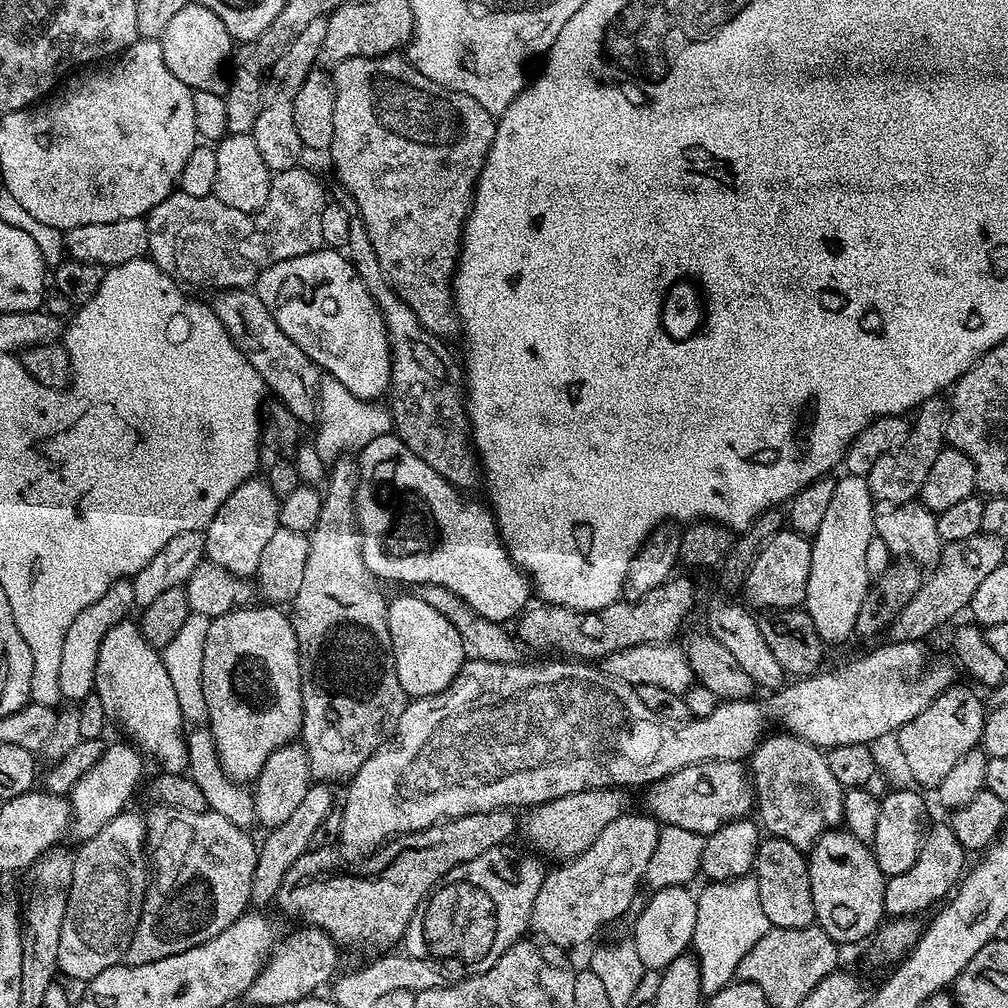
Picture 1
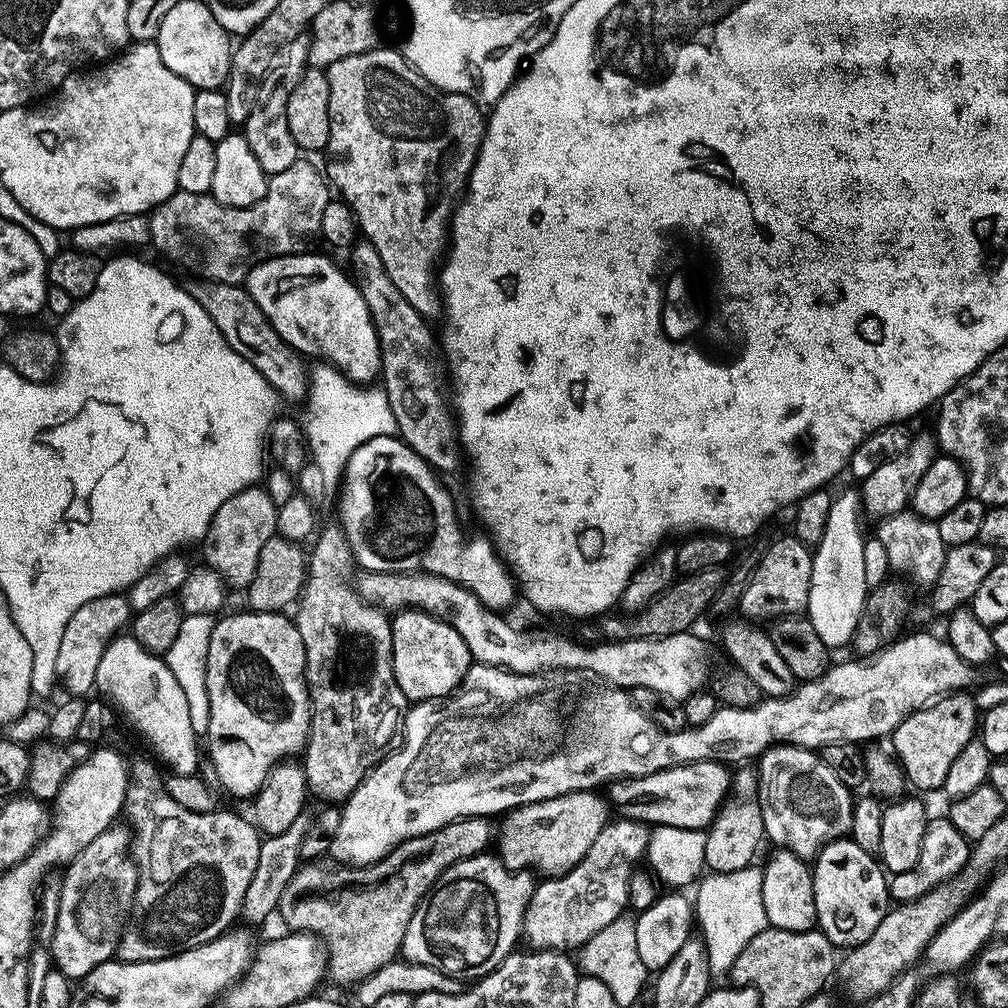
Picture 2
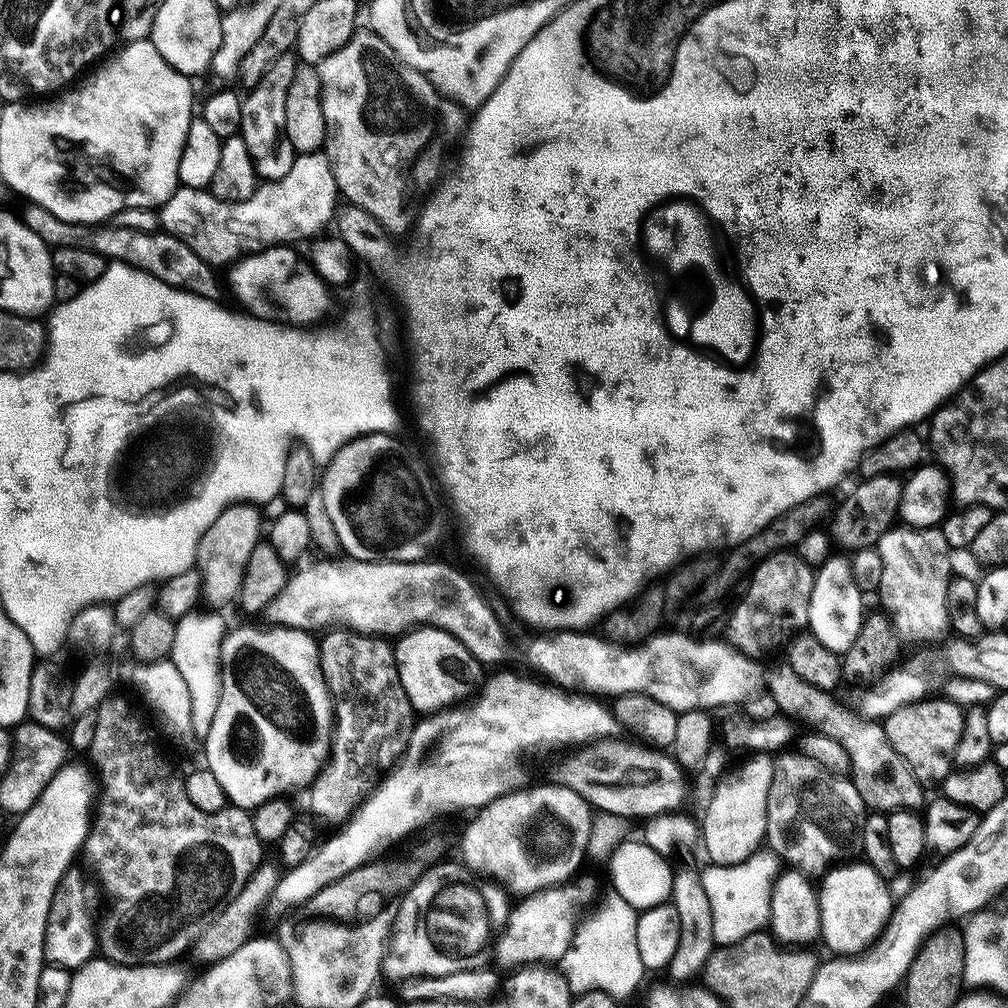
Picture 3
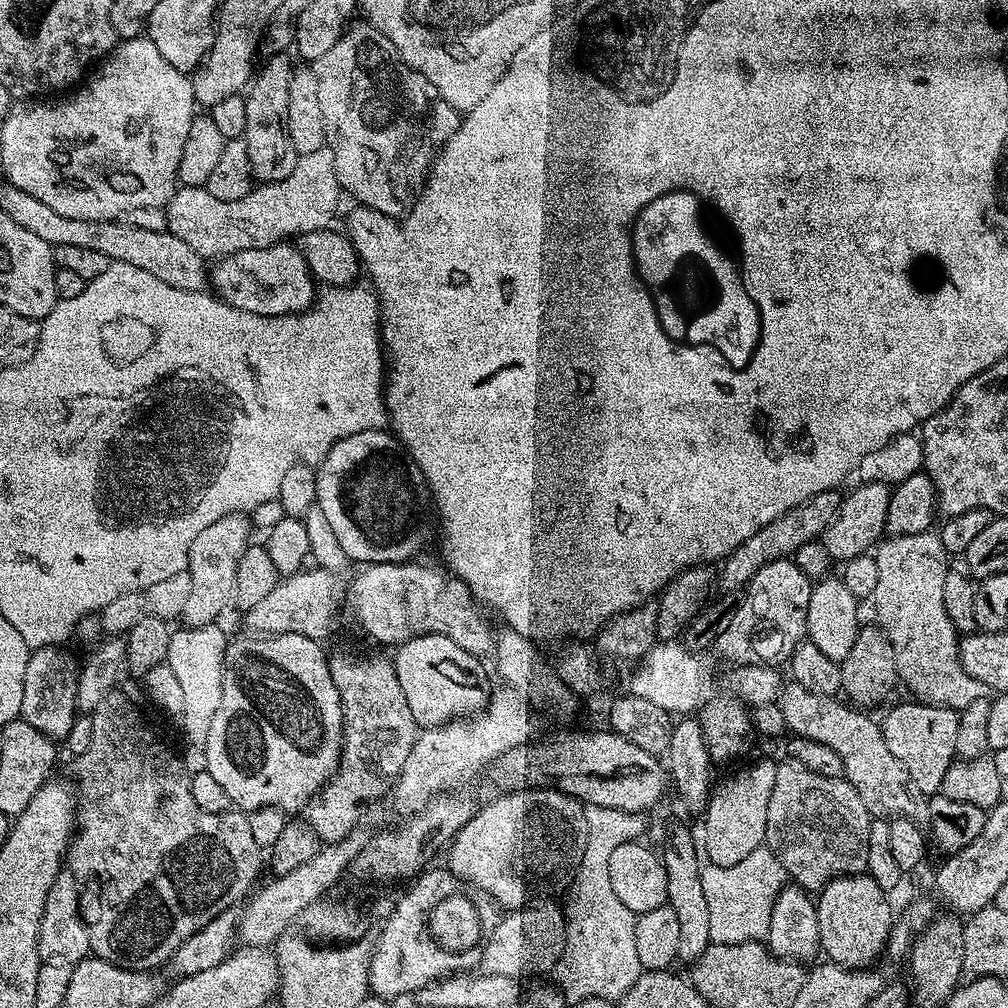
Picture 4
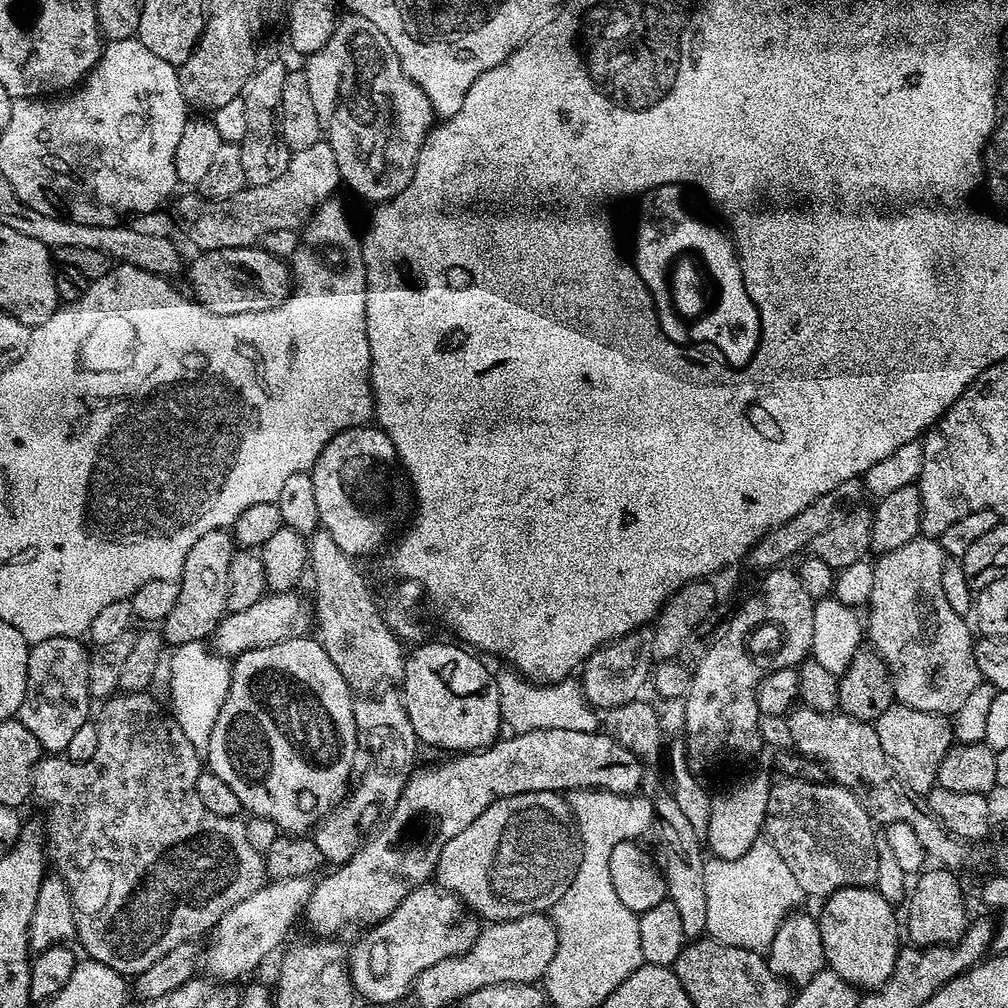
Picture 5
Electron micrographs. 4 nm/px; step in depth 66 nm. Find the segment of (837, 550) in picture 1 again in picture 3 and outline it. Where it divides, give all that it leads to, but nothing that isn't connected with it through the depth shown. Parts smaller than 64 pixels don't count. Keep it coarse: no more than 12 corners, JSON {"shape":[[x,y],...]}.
{"shape":[[852,561],[815,569],[807,631],[850,650],[866,615]]}

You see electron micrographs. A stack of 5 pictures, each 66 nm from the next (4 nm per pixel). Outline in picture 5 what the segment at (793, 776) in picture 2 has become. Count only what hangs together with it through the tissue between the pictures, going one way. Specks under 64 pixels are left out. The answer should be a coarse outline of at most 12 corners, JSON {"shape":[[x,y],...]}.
{"shape":[[781,779],[764,828],[805,897],[871,888],[878,832],[835,782]]}

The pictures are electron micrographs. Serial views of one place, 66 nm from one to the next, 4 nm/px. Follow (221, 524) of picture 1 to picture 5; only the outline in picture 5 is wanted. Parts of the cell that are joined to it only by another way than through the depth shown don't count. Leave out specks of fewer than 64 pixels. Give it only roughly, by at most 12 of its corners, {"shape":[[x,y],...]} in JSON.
{"shape":[[233,533],[190,546],[169,645],[204,642],[228,612]]}

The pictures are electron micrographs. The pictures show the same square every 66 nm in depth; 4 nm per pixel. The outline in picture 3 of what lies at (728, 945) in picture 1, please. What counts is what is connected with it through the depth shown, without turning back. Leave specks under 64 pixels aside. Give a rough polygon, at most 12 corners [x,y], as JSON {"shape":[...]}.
{"shape":[[757,850],[709,863],[700,881],[717,945],[738,943],[770,918],[782,861]]}

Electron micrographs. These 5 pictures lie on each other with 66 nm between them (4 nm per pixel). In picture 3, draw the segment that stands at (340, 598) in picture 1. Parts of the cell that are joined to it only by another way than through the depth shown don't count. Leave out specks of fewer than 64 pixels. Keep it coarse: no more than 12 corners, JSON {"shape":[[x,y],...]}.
{"shape":[[319,637],[334,701],[307,789],[343,825],[404,754],[414,709],[387,639]]}

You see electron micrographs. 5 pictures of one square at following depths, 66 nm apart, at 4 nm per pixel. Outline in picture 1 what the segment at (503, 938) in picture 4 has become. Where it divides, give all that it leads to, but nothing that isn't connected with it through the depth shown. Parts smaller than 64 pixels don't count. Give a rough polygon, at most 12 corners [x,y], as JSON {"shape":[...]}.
{"shape":[[619,816],[545,875],[530,925],[573,950],[631,906],[662,829]]}

